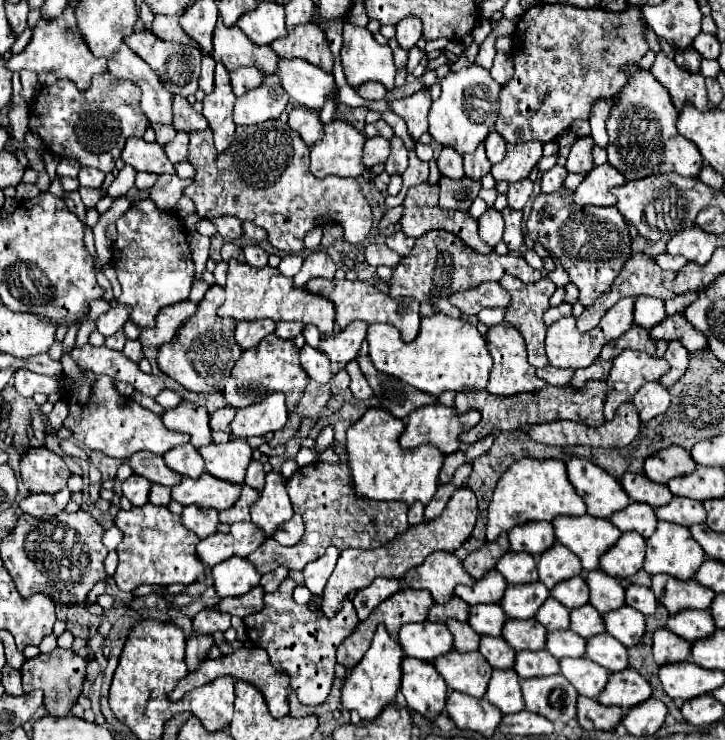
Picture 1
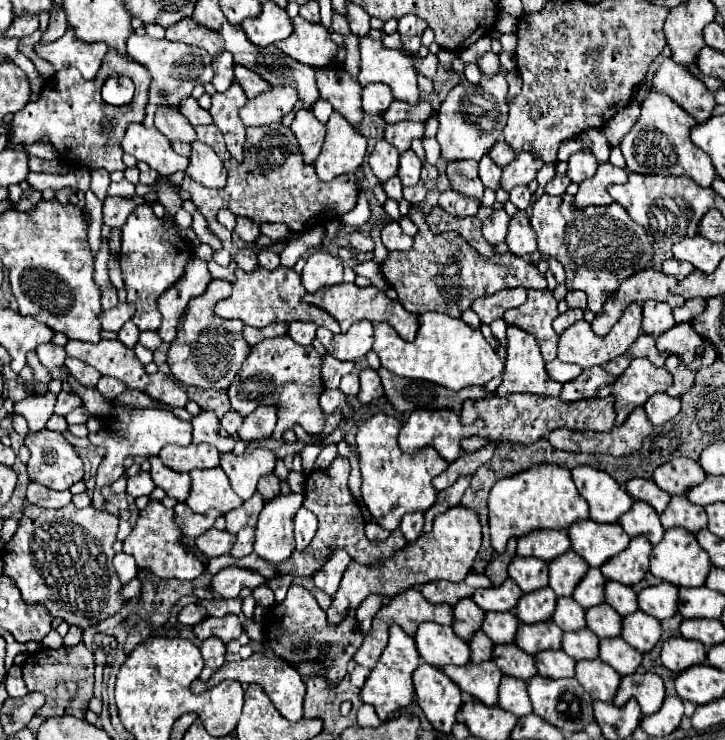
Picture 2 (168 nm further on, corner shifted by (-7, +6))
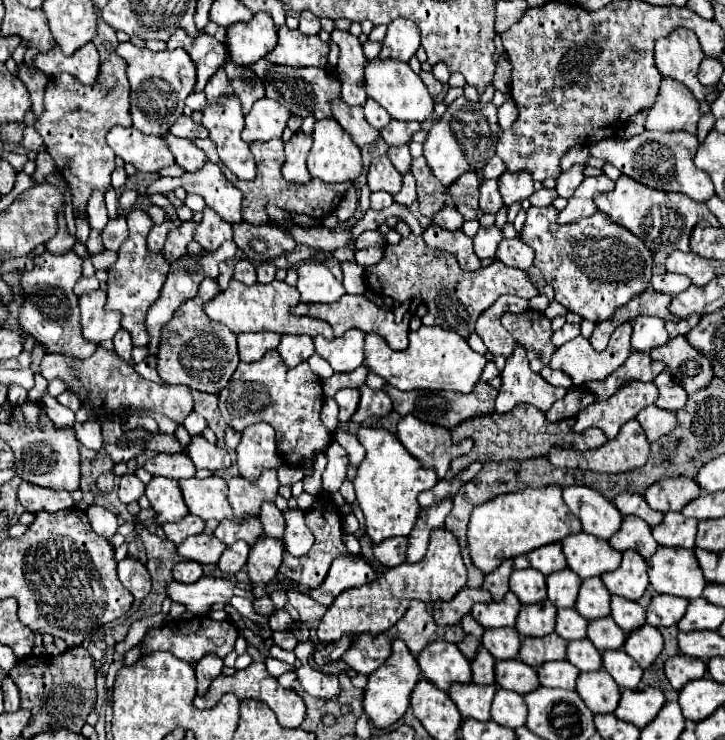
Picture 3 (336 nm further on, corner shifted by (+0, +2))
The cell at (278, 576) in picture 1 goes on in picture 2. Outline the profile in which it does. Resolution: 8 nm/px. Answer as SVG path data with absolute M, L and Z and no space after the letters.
M289 573L283 575L283 577L275 577L275 579L267 581L267 585L269 585L269 587L273 589L273 593L275 593L277 603L285 599L285 593L287 593L287 589L289 589L291 583L293 583L293 575L289 575Z

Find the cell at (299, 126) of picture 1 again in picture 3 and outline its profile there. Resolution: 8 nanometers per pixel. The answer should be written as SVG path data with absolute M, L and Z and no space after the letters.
M294 133L292 139L284 145L286 161L282 165L282 177L292 183L308 183L312 175L306 169L306 157L312 147L312 137L304 133Z

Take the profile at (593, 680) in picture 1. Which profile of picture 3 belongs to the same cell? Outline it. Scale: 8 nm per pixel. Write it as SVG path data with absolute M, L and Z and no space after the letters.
M604 669L580 673L576 691L592 713L614 713L620 701L620 689Z

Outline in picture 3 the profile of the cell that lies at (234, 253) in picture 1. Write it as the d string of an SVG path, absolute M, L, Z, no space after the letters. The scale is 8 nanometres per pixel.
M238 261L234 265L234 279L238 279L244 285L254 285L256 283L256 269L250 261Z

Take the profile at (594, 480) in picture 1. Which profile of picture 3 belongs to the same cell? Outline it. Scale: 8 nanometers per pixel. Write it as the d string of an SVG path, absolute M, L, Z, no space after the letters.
M564 487L564 503L580 519L582 531L588 535L608 541L620 529L622 515L618 509L590 487Z

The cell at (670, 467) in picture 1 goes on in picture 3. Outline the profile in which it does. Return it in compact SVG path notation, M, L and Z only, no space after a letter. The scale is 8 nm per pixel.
M678 477L678 479L664 479L654 483L646 489L646 503L660 513L668 511L682 511L684 505L694 501L700 495L700 487L696 481Z

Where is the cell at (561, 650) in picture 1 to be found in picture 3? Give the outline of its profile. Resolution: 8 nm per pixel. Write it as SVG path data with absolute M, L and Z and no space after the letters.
M588 639L570 641L568 649L566 649L566 655L568 655L568 661L572 665L576 665L580 671L598 671L598 669L602 669L600 651Z

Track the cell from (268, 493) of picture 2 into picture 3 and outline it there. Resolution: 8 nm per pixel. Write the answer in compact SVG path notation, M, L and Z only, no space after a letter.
M264 503L262 505L262 513L260 513L260 521L264 525L264 533L266 537L284 539L284 517L280 513L280 509L274 503Z

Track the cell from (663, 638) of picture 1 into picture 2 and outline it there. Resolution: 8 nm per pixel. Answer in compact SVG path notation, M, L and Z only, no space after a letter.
M671 637L663 641L661 661L673 673L679 673L691 665L705 661L705 647L699 641L691 641L685 637Z

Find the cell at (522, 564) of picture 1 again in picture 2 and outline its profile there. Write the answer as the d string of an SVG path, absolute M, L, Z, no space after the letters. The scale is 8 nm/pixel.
M513 557L509 577L523 589L523 593L537 591L547 585L547 563L535 557Z

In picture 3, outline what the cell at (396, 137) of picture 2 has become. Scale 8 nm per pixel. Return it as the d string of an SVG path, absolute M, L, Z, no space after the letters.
M402 145L402 147L390 147L390 149L388 149L388 157L390 157L392 165L394 165L402 175L410 171L412 155L410 155L408 147L404 147L404 145Z

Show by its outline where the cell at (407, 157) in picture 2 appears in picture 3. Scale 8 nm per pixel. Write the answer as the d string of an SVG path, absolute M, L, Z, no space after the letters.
M406 173L402 177L402 191L394 197L394 203L410 207L416 201L416 183L414 183L414 175Z

